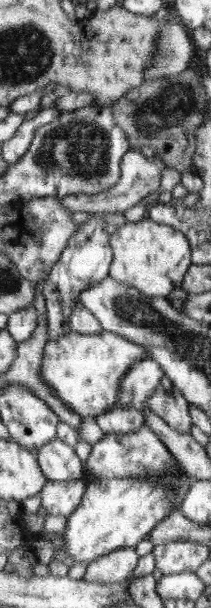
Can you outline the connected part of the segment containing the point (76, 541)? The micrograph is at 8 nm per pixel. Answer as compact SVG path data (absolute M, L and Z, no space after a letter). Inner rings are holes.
M110 477L109 479L93 479L87 486L82 505L67 519L62 540L68 553L74 557L76 563L86 563L88 566L98 557L103 557L119 548L134 547L146 539L153 527L173 512L172 489L168 481L148 481L145 479L125 477Z

